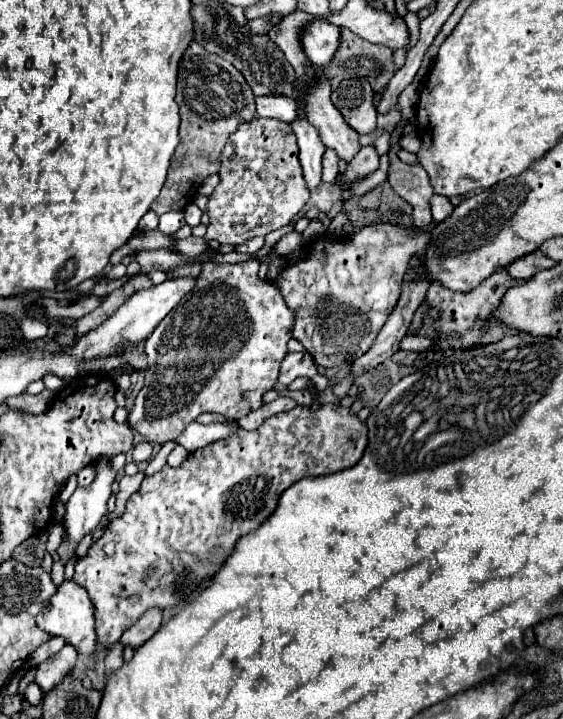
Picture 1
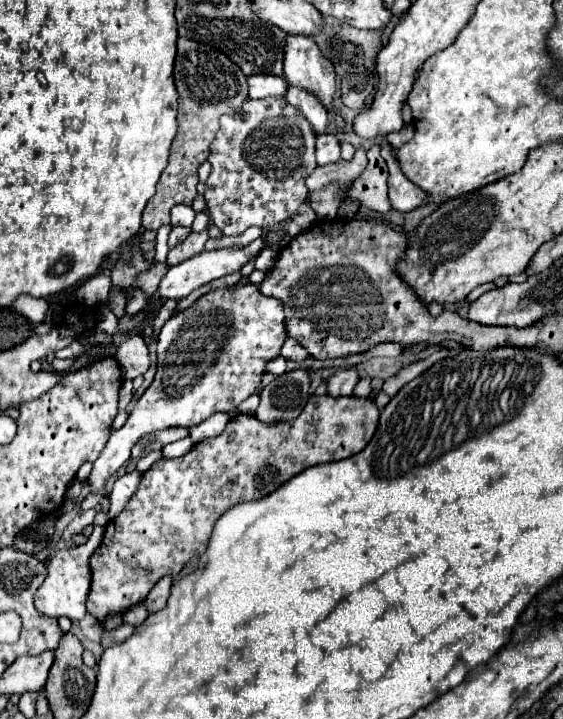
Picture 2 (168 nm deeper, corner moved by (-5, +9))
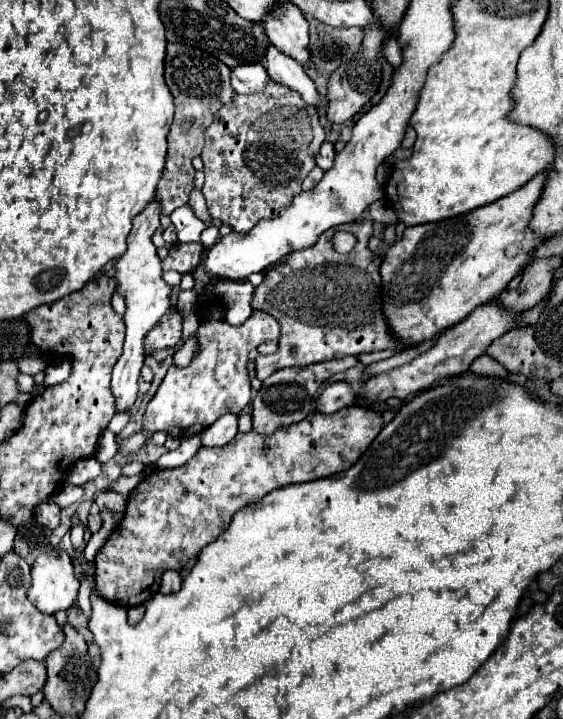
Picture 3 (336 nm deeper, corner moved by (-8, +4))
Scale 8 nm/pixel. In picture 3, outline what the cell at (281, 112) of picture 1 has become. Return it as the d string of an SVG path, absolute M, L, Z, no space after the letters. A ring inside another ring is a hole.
M245 64L231 68L231 86L237 94L257 94L263 92L269 76L263 64Z

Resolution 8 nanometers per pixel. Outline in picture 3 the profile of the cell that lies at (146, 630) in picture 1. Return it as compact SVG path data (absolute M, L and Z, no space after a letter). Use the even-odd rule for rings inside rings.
M167 570L163 574L163 582L161 582L161 590L163 594L171 594L171 592L179 592L181 588L181 576L177 570Z

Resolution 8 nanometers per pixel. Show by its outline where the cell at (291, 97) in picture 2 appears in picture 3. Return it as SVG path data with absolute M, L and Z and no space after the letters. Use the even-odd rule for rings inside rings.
M271 44L269 50L267 50L267 54L265 54L265 62L263 64L265 64L265 70L267 70L267 74L269 74L271 80L275 80L275 82L279 82L283 86L293 88L311 106L319 104L313 80L305 74L303 66L297 66L297 62L291 56L283 54L279 48L275 48Z

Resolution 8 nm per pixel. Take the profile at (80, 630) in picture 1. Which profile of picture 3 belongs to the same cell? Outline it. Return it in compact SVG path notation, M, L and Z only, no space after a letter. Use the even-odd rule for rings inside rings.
M55 548L35 558L31 564L29 602L43 614L55 614L75 604L79 582L73 576L71 556L63 548Z

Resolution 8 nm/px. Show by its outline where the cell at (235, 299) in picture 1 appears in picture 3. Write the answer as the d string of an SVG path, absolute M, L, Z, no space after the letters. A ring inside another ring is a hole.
M253 312L251 318L237 328L229 326L227 322L201 322L199 340L201 352L191 360L187 368L171 366L157 394L147 404L143 432L127 440L119 440L119 448L125 454L139 450L143 442L155 432L165 432L173 438L189 438L209 428L217 418L227 412L239 414L251 400L249 374L245 374L249 352L267 340L277 342L279 324L273 316L265 312Z

